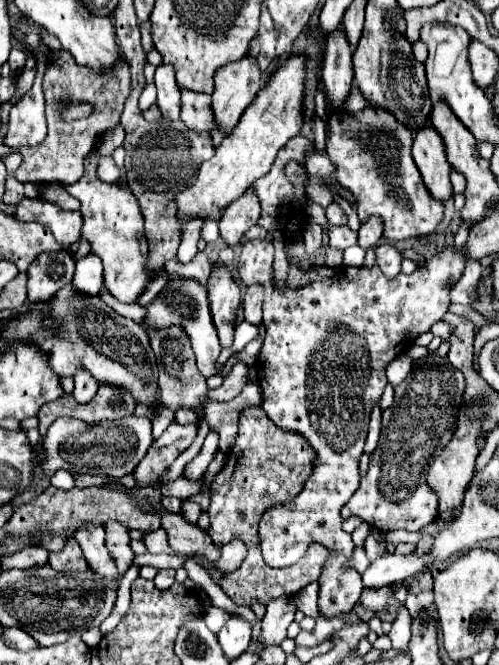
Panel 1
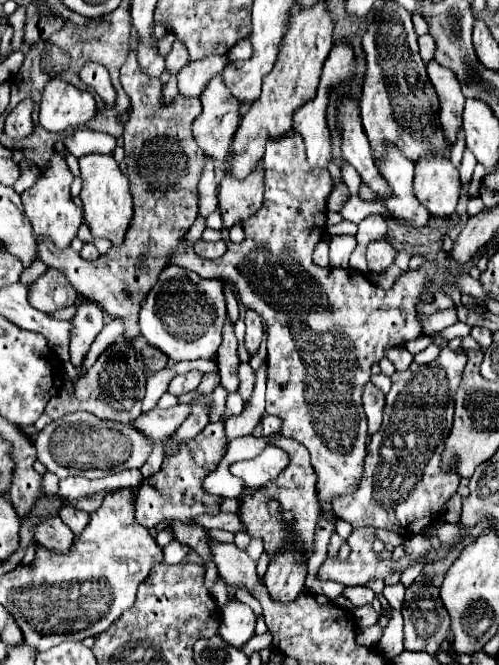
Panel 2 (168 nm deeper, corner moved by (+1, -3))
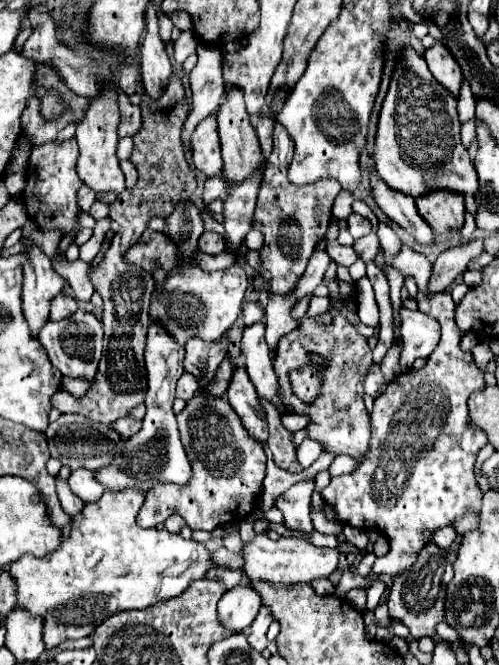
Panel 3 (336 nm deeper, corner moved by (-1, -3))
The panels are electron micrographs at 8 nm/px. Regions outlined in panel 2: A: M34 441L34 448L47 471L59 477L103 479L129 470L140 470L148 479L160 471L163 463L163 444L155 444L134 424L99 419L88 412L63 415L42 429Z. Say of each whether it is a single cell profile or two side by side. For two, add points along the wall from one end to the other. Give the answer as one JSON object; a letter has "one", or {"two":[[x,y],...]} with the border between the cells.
{"A":{"two":[[155,444],[148,457],[140,469]]}}

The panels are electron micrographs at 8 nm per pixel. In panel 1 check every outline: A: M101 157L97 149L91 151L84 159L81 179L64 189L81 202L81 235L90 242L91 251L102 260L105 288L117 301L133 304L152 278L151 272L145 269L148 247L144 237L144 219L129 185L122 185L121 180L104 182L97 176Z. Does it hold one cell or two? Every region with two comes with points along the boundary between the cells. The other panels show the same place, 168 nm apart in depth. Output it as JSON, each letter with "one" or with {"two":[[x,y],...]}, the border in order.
{"A":"one"}

